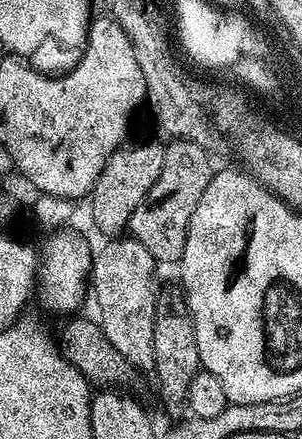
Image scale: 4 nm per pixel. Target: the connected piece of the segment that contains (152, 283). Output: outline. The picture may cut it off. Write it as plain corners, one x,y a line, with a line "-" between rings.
70,200
69,204
71,211
67,214
68,221
66,225
78,232
78,234
86,240
91,251
90,285
93,296
94,293
96,295
96,303
100,311
98,322
102,327
102,332
108,337
108,341
112,344
113,348
121,355
125,355
126,359
129,360
137,370
142,371
142,369
144,369
147,373
151,372
155,367
153,341
154,321
160,303
160,298
158,299
158,273
156,271
158,270
158,264
148,249
146,249
144,245
141,245
140,241
136,241
131,235
122,235
100,240
100,232
89,202

